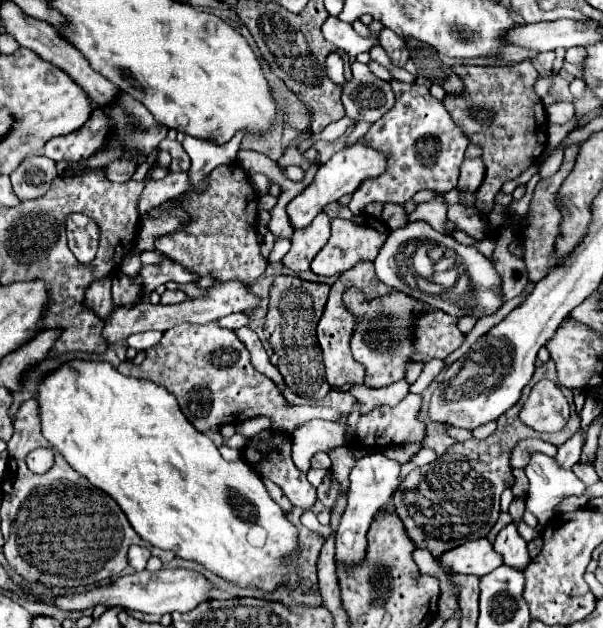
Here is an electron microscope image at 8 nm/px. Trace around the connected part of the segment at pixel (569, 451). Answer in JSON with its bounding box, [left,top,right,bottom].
[555,432,583,468]

